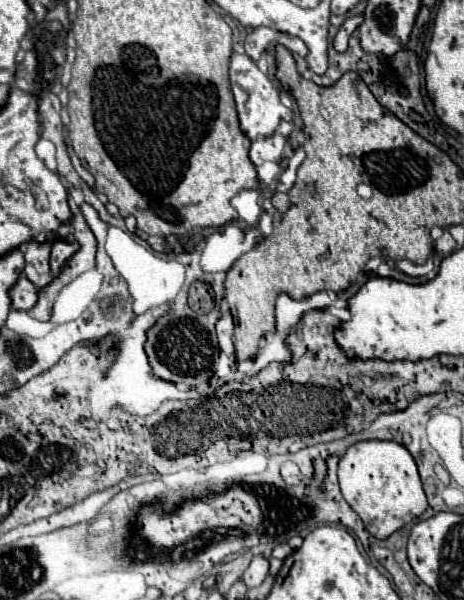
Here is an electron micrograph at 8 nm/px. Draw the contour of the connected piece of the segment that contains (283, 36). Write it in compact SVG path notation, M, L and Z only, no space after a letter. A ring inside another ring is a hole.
M277 33L277 39L275 41L279 41L281 45L285 45L287 49L291 49L293 53L297 53L301 57L305 57L309 53L307 45L299 37L293 37L293 35L287 35L287 33Z

